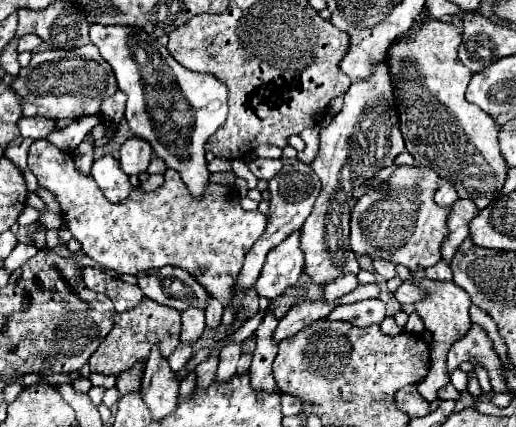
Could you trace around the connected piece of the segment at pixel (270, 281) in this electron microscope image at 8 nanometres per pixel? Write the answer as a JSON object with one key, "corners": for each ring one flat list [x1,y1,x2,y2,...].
{"corners":[[301,230,287,236,273,252,269,252,259,280,255,282,257,294,265,298,275,298,283,294,289,286,297,284,299,274,303,272,303,252,299,246]]}

